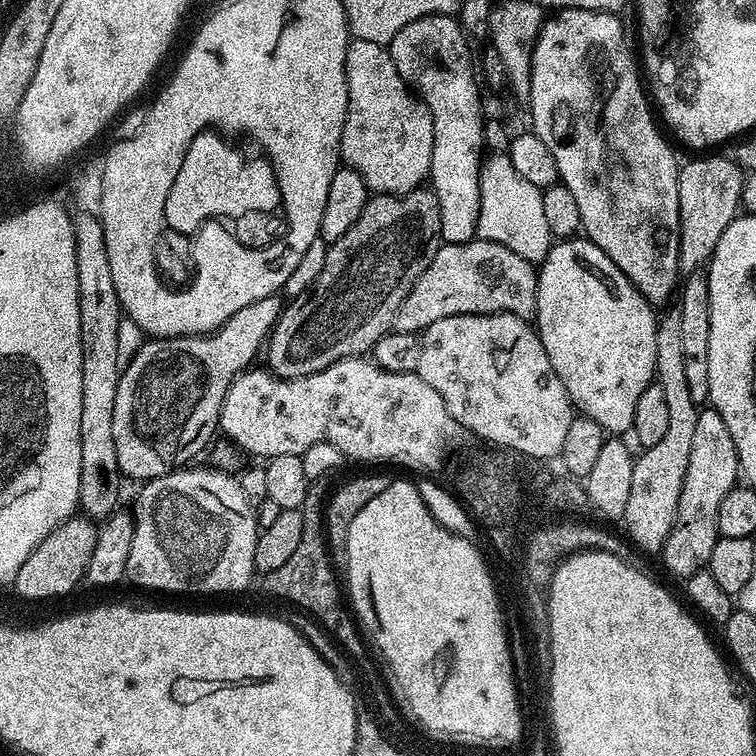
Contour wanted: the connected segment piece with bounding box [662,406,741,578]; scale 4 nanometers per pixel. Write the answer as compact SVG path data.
M711 406L701 407L690 450L690 466L686 466L686 478L678 502L676 524L670 530L662 549L664 564L674 575L687 578L707 569L710 554L720 536L716 525L720 507L730 490L737 487L740 475L738 450L722 414L718 414L718 410Z

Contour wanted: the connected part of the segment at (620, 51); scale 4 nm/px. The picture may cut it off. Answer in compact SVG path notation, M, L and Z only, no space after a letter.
M560 8L557 13L557 16L549 15L545 19L532 47L532 85L526 98L526 104L532 107L531 131L546 142L560 171L559 183L564 184L578 201L583 235L616 263L618 270L630 278L649 304L659 306L671 296L673 299L682 280L678 262L680 168L676 156L664 141L663 134L656 129L657 117L650 107L637 57L634 52L632 57L628 49L628 40L620 25L621 17L581 8Z

